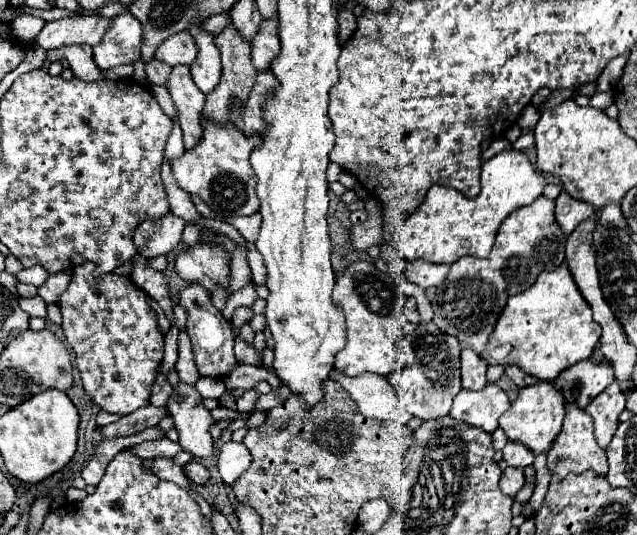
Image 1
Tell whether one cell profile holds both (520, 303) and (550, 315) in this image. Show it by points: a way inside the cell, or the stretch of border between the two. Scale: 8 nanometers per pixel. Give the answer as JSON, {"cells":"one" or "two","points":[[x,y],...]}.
{"cells":"one","points":[[535,311]]}

